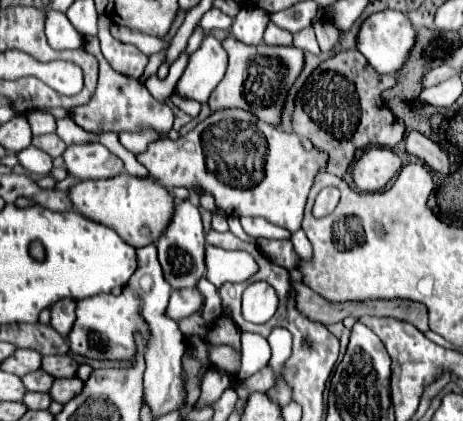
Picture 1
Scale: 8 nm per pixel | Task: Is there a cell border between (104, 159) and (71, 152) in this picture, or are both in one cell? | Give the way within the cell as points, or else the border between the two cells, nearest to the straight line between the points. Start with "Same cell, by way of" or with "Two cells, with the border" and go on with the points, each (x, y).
Same cell, by way of (91, 161), (77, 150)

